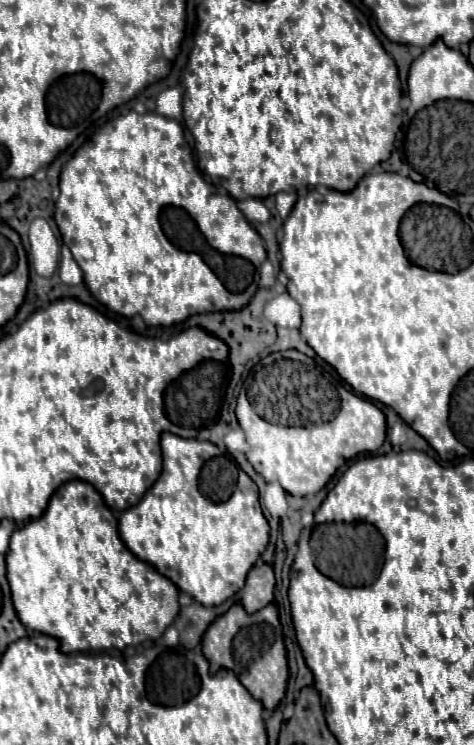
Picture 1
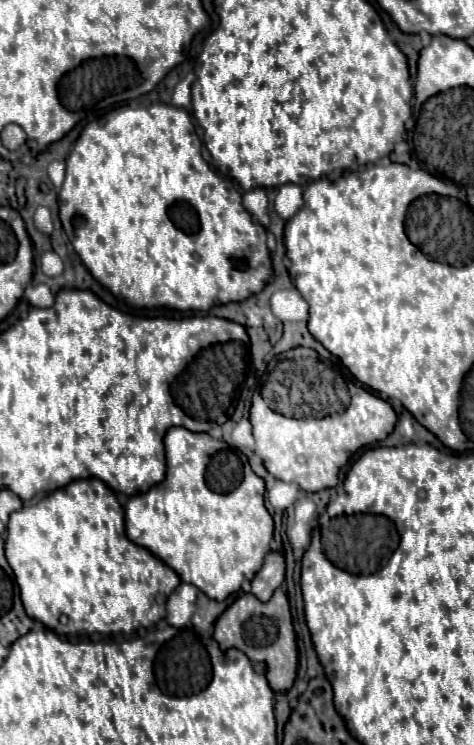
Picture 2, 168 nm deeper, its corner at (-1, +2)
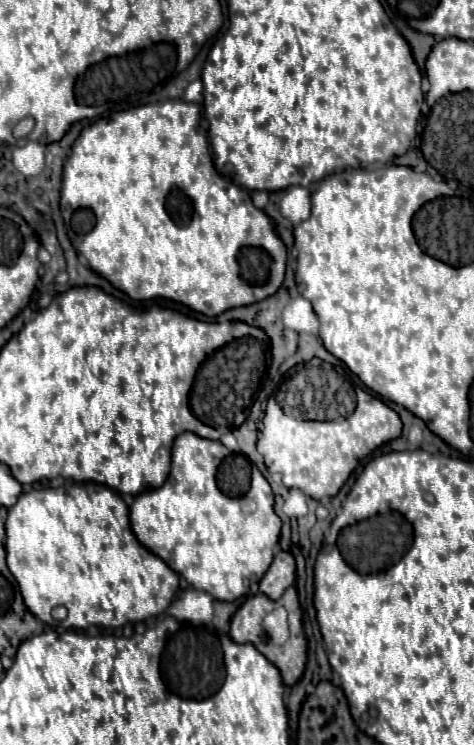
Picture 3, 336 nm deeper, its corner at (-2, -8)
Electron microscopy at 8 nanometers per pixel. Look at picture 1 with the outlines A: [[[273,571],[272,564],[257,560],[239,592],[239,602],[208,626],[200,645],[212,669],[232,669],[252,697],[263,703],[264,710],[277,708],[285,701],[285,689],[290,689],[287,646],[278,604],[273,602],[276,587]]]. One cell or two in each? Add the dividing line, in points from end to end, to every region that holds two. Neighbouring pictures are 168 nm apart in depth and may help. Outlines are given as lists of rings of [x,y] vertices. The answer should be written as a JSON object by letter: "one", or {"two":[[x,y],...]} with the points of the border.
{"A":{"two":[[239,601],[248,612],[259,610],[267,603],[272,602]]}}

